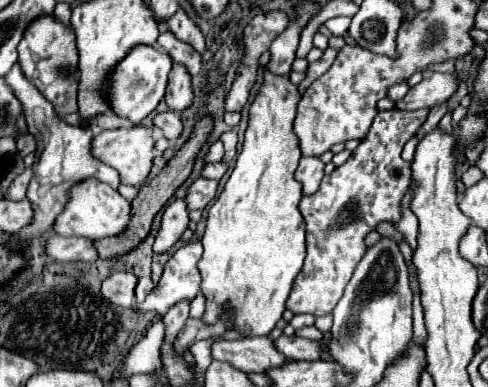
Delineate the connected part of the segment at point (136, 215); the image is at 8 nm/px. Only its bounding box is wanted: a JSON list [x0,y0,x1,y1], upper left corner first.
[94,118,212,258]

